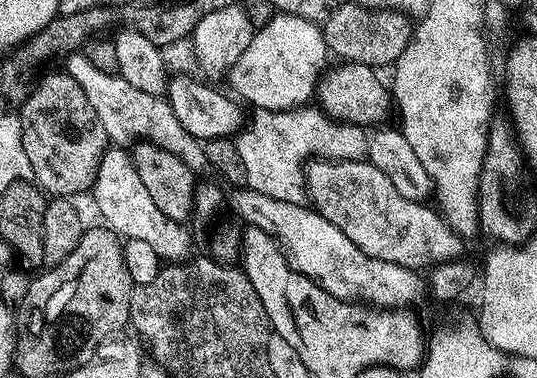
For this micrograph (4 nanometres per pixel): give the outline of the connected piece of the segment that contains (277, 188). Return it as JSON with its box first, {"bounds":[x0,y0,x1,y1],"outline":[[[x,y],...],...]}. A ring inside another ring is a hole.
{"bounds":[233,109,368,203],"outline":[[[254,109],[248,120],[242,125],[240,132],[233,138],[236,151],[240,155],[240,163],[247,172],[246,185],[260,195],[278,199],[284,203],[299,203],[303,200],[306,188],[304,162],[312,158],[337,159],[339,161],[361,161],[366,157],[368,149],[367,130],[350,121],[323,116],[322,125],[302,125],[297,129],[294,125],[285,125],[283,114],[273,113],[267,109]]]}

